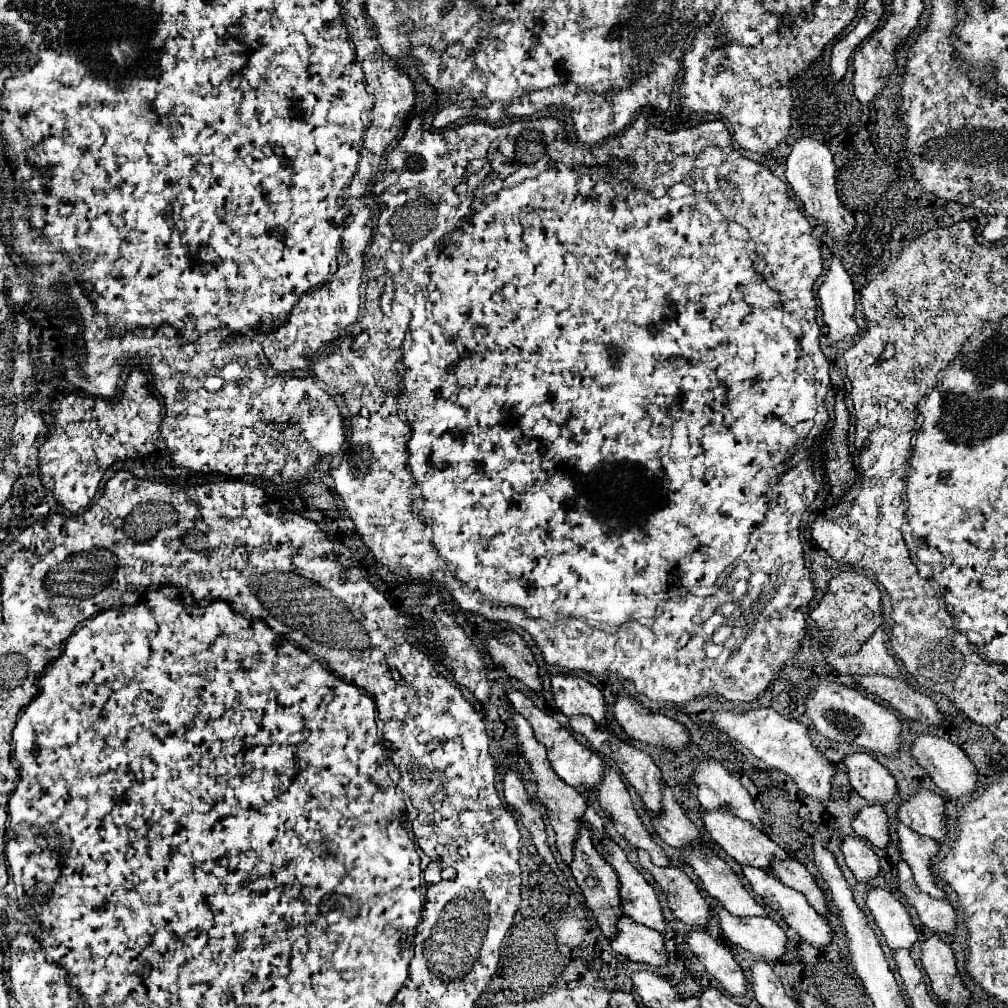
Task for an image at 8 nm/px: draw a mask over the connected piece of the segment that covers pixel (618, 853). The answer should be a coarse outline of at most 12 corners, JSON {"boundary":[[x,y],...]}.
{"boundary":[[587,806],[595,850],[619,876],[623,914],[665,932],[655,890]]}

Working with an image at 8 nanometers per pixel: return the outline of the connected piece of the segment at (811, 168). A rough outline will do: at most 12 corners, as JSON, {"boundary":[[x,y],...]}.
{"boundary":[[803,134],[785,176],[805,214],[847,242],[853,214],[837,198],[833,154]]}

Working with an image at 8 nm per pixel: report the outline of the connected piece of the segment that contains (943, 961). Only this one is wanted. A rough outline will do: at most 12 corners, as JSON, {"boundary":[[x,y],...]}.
{"boundary":[[937,936],[921,942],[921,966],[943,1002],[969,1002],[953,950]]}

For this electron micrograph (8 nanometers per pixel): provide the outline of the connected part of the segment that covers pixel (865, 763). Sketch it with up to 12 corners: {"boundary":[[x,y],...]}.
{"boundary":[[867,752],[841,760],[849,784],[883,804],[895,796],[893,776]]}

